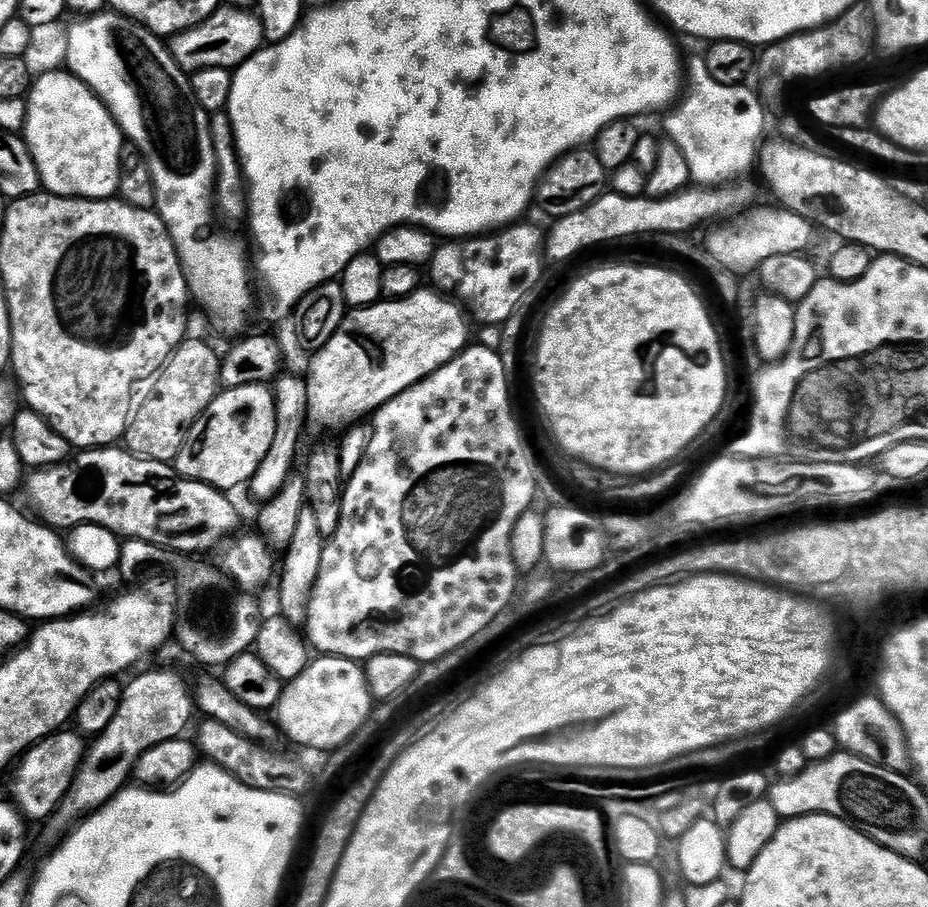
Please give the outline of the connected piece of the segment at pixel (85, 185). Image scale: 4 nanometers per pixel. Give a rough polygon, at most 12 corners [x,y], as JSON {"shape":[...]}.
{"shape":[[71,71],[35,77],[28,143],[53,196],[120,191],[126,136]]}

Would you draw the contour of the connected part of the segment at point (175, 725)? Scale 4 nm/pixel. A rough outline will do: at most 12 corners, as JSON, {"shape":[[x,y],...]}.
{"shape":[[127,683],[46,827],[68,834],[124,791],[146,750],[179,740],[185,686]]}

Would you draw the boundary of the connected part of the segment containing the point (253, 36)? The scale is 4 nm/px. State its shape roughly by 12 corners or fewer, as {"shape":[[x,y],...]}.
{"shape":[[221,6],[170,51],[185,73],[235,70],[265,43],[259,15]]}

